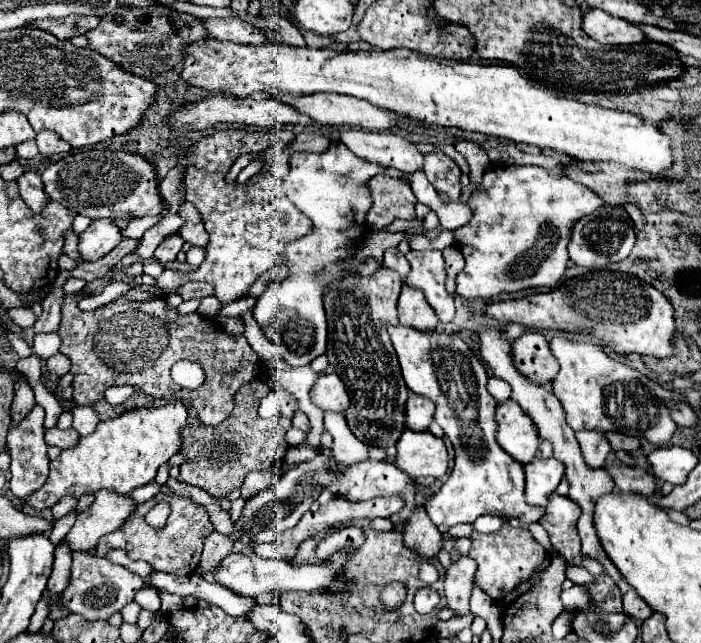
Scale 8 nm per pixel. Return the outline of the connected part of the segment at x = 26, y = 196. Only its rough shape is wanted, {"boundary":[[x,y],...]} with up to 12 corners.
{"boundary":[[25,172],[19,194],[33,212],[43,212],[51,198],[37,172]]}

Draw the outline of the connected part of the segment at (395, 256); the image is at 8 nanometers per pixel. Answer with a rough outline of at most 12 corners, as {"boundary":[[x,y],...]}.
{"boundary":[[387,248],[383,266],[405,279],[410,265],[397,248]]}

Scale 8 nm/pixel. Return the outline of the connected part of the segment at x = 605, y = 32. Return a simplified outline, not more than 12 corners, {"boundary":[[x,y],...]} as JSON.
{"boundary":[[599,8],[583,16],[583,32],[609,46],[639,44],[645,34]]}

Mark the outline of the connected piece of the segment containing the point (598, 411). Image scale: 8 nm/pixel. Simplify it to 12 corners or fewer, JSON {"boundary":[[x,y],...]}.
{"boundary":[[557,336],[553,394],[577,430],[617,430],[605,410],[615,382],[661,384],[591,342]]}

